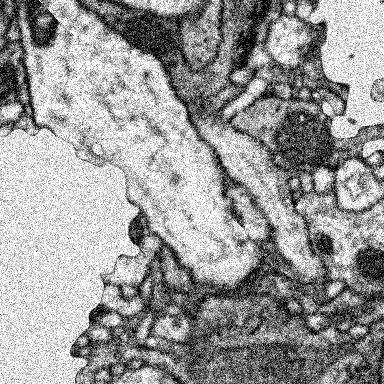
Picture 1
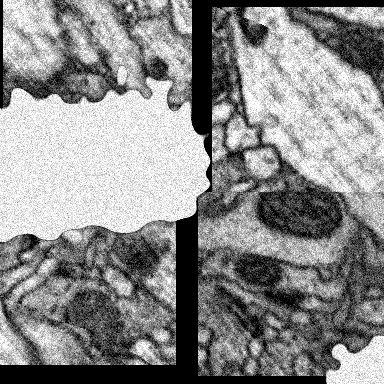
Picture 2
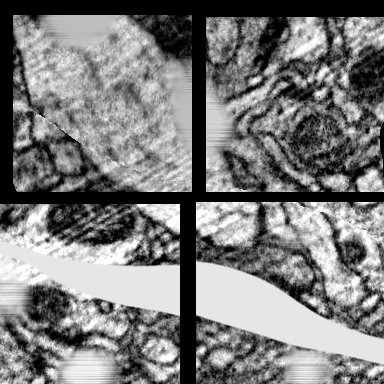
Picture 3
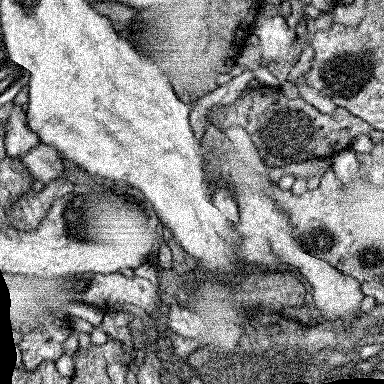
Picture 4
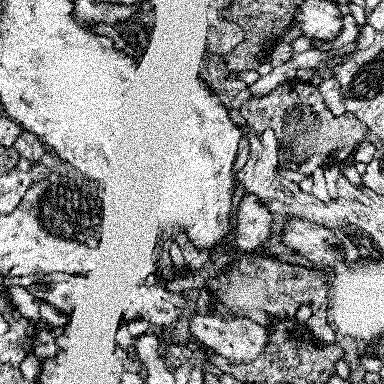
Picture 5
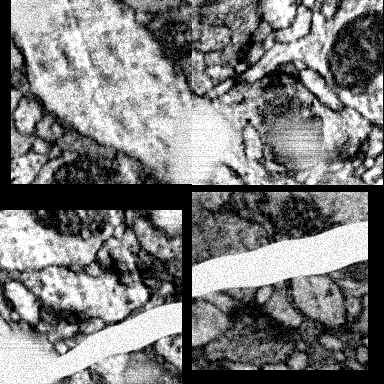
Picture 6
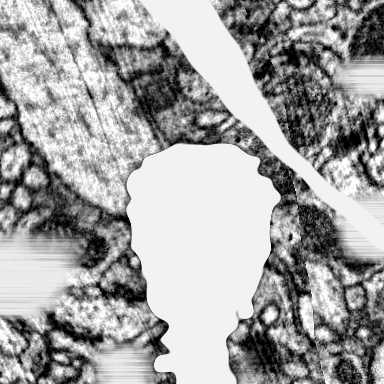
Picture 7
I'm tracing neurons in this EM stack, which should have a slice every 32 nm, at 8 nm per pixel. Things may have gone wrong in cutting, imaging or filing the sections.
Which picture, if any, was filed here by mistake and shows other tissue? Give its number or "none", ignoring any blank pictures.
none

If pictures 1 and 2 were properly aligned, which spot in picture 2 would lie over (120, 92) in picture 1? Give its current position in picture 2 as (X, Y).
(332, 91)

